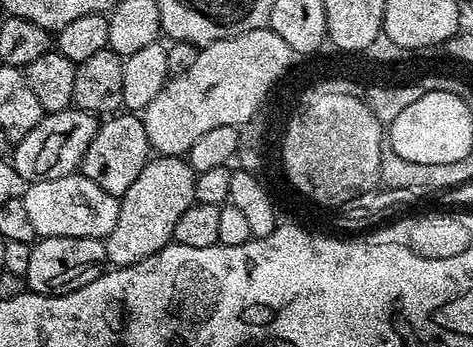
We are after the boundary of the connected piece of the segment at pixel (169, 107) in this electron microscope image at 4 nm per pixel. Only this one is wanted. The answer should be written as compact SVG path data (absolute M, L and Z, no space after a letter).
M269 28L244 32L201 47L193 64L187 70L175 73L158 93L156 100L152 100L152 104L148 104L146 109L141 111L144 132L151 147L162 156L182 156L211 128L245 127L246 123L255 117L254 107L263 94L266 94L266 87L273 82L274 76L278 75L282 66L291 64L292 51L288 44L284 44L284 40L280 40L280 36L276 36L276 32Z

